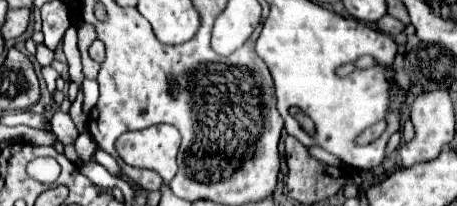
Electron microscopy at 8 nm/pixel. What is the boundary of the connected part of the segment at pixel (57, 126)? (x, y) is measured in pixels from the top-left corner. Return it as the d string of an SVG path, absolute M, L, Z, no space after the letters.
M55 111L51 115L51 125L53 125L53 133L59 137L59 141L63 145L69 145L79 137L79 131L75 129L75 125L73 125L73 121L71 121L71 117L67 113Z

